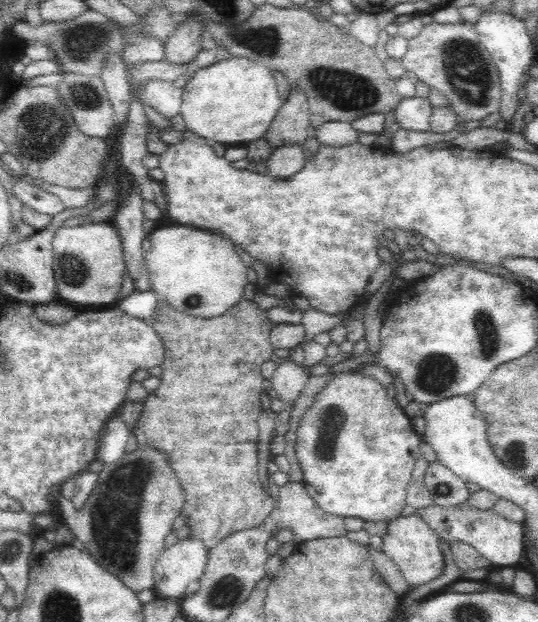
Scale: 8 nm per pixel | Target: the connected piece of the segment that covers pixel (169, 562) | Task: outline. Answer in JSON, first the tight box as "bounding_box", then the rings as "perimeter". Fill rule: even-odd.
{"bounding_box":[154,537,208,598],"perimeter":[[[192,537],[165,549],[154,566],[155,594],[164,598],[186,596],[188,584],[202,576],[208,554],[202,540]]]}

